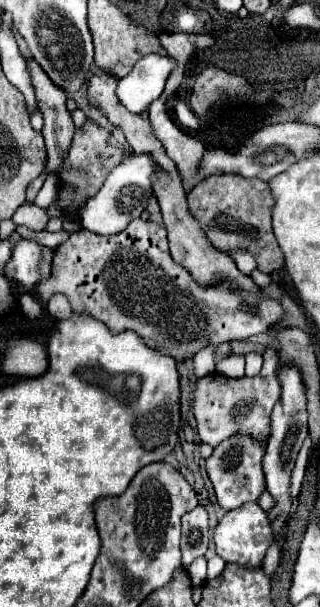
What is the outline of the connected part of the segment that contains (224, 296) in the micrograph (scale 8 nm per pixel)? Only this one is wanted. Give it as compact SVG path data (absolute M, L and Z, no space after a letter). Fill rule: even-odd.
M142 218L132 220L120 234L112 234L112 236L100 236L88 230L76 230L68 242L64 242L62 246L54 250L52 276L48 282L38 286L38 294L44 302L56 292L66 294L74 312L88 312L96 320L104 322L112 332L134 330L150 346L156 346L156 350L174 356L178 362L194 356L200 348L204 348L210 342L210 338L212 338L212 344L218 346L222 342L244 340L248 336L262 334L270 330L270 326L276 326L284 314L282 306L276 300L268 298L264 292L260 296L246 296L236 292L234 286L228 286L228 284L200 288L192 280L192 276L172 260L168 252L166 228ZM244 296L248 298L250 304L258 306L260 310L258 316L250 314L242 306Z

